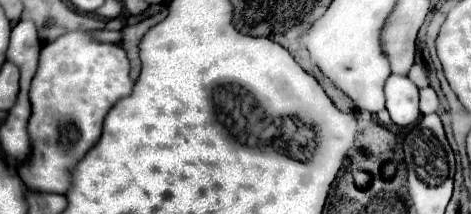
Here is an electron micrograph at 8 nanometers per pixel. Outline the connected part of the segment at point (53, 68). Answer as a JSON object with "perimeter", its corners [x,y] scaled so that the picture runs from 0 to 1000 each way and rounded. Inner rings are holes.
{"perimeter":[[[153,145],[89,220],[85,304],[64,407],[68,547],[59,565],[59,631],[68,706],[42,771],[42,827],[55,874],[93,902],[144,902],[153,790],[212,650],[225,528],[251,463],[280,435],[285,388],[272,350],[268,238],[242,201],[200,192],[178,145]]]}

